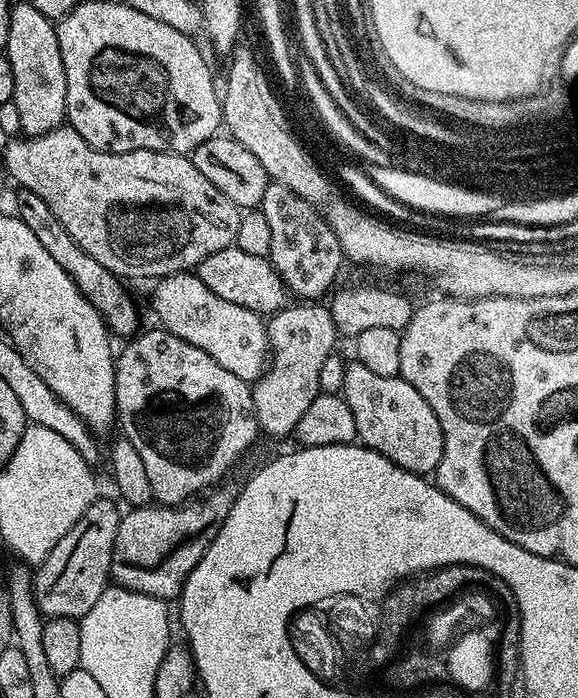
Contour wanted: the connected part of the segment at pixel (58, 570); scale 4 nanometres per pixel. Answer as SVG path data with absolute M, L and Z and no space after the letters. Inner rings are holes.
M97 498L86 514L82 514L82 518L78 518L78 522L74 522L74 526L70 526L62 538L58 538L54 550L50 550L50 554L46 554L46 558L35 569L36 604L44 617L79 620L90 614L98 598L102 598L102 594L109 588L114 538L118 538L122 515L121 509L116 509L117 501L112 500Z

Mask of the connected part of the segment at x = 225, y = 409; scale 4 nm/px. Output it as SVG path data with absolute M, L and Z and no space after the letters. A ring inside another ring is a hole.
M155 327L131 337L115 357L116 419L119 431L134 442L134 450L138 450L146 466L153 501L175 506L207 493L204 491L211 484L218 483L255 442L258 425L249 381L230 374L206 350L190 346L190 342L164 331L163 327Z

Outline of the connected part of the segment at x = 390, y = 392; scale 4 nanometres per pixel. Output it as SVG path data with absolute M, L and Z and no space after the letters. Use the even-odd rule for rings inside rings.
M355 358L345 363L345 378L342 395L344 401L350 406L350 414L354 414L356 427L356 440L365 448L372 448L378 454L390 458L402 470L418 472L421 474L435 473L438 462L442 462L442 426L438 426L438 414L430 410L426 398L398 376L383 376L374 374L368 367L362 366Z

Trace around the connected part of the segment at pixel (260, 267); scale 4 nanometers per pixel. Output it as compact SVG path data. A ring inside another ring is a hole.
M235 246L218 250L218 254L210 254L210 258L196 265L194 274L202 282L206 282L206 286L210 286L210 290L214 290L218 298L226 298L226 302L234 302L234 306L242 306L246 310L254 310L261 314L279 312L285 307L290 296L267 256L246 254L246 250Z

